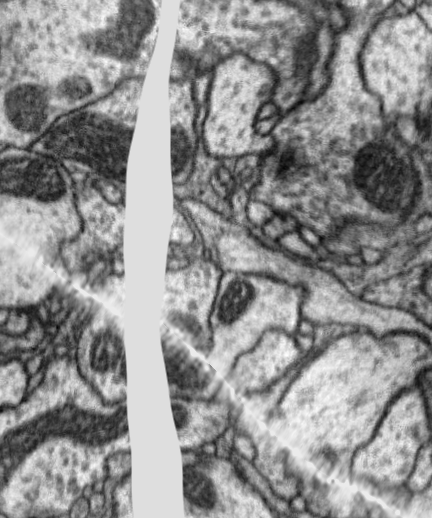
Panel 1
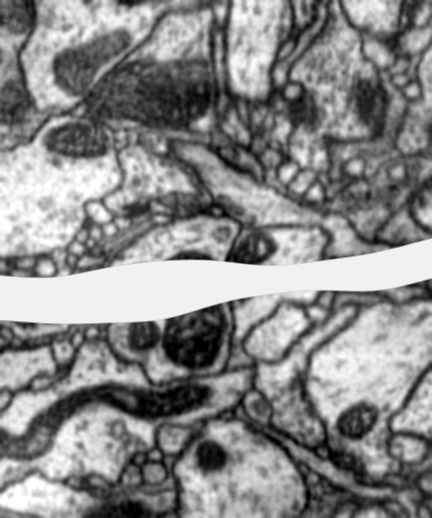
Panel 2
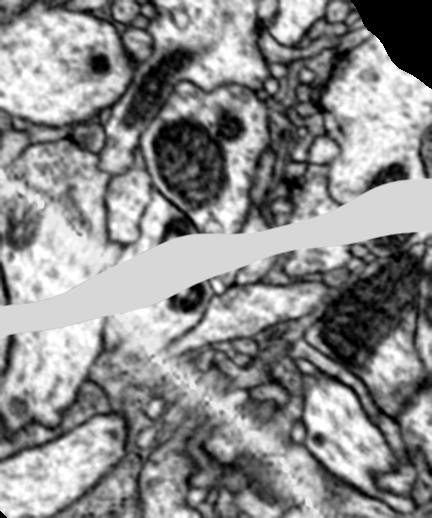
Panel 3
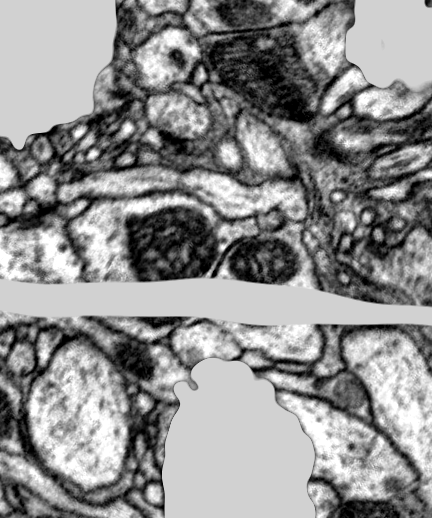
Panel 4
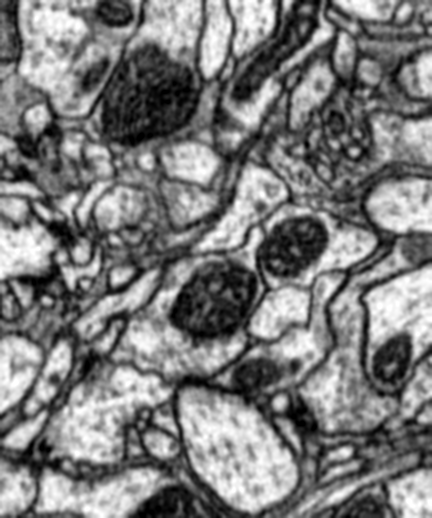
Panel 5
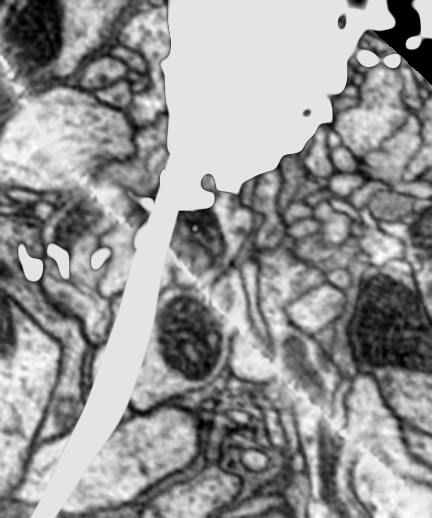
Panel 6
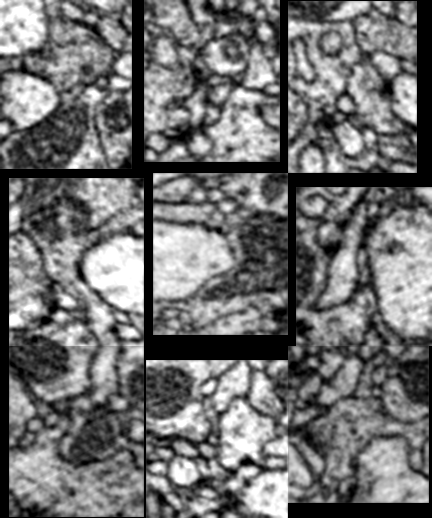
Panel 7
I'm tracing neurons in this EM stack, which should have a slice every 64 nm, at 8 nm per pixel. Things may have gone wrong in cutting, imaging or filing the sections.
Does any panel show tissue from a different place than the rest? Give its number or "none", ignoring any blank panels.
7

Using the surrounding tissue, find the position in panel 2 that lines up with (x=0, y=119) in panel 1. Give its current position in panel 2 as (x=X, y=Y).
(x=49, y=87)

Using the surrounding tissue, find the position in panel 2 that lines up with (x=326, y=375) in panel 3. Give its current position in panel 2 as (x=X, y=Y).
(x=231, y=70)

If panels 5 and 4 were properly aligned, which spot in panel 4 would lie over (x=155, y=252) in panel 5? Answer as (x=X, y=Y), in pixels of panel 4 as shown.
(x=171, y=160)

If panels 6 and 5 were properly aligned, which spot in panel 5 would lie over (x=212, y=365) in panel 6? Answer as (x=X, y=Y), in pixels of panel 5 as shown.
(x=299, y=216)

